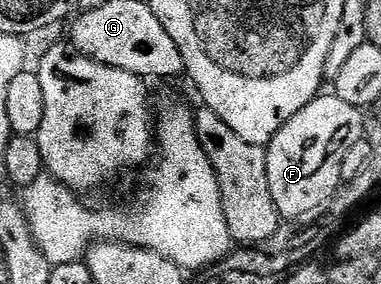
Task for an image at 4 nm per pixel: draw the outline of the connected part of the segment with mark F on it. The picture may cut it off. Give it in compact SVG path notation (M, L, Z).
M321 93L306 104L278 133L266 144L266 177L270 183L270 197L274 197L274 205L278 213L288 221L299 220L304 214L313 214L323 208L324 202L334 194L341 183L340 166L348 146L365 134L365 112L354 105L346 105L335 93Z

